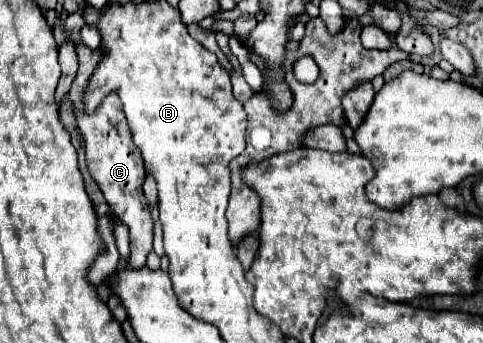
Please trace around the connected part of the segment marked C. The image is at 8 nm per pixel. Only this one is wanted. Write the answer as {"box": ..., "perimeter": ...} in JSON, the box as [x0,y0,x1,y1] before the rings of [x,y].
{"box":[70,42,154,266],"perimeter":[[[82,42],[76,44],[76,54],[78,54],[78,74],[76,80],[72,82],[70,88],[70,100],[74,104],[76,112],[76,122],[84,138],[86,146],[86,162],[92,178],[100,186],[104,198],[108,200],[110,212],[116,214],[128,228],[130,228],[130,264],[132,266],[142,266],[146,264],[146,256],[152,250],[152,228],[154,222],[150,218],[148,202],[142,194],[142,182],[144,182],[144,166],[142,166],[142,156],[138,154],[138,148],[132,144],[130,138],[130,128],[126,126],[126,118],[122,112],[122,102],[116,94],[110,94],[110,102],[102,104],[100,110],[96,110],[92,116],[88,116],[82,108],[82,94],[86,88],[86,82],[98,64],[100,50],[90,50]]]}

